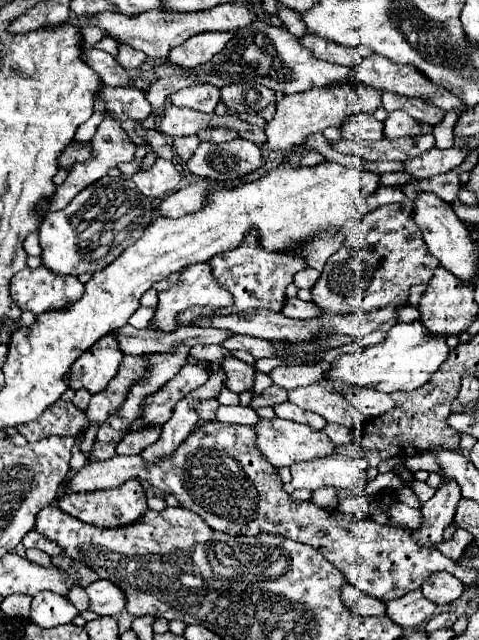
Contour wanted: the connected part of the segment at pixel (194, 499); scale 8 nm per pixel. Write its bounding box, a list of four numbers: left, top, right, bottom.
[66,421,456,601]

